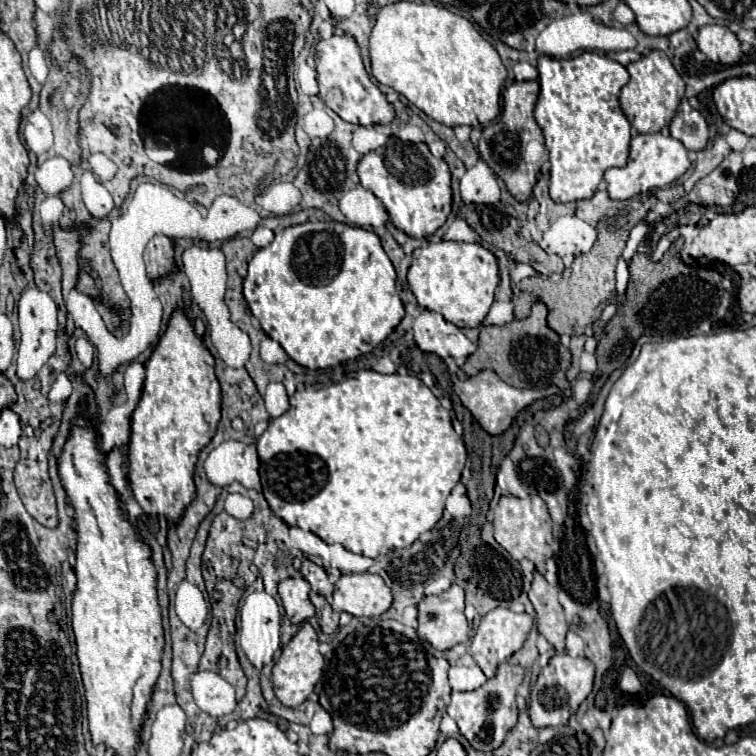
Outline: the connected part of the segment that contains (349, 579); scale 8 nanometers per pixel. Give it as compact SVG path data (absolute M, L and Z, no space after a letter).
M344 574L334 586L334 612L374 618L384 614L392 604L392 592L376 574Z

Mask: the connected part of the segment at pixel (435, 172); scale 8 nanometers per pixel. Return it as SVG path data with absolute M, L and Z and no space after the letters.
M392 136L386 146L360 158L358 176L360 184L386 206L392 224L412 238L426 238L434 234L450 214L450 168L442 158L432 156L426 144L404 144Z

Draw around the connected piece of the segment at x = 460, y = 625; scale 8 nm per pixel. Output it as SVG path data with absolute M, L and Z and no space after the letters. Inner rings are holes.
M452 584L446 592L438 596L426 596L418 604L418 634L428 640L436 650L448 650L460 642L468 642L470 628L464 616L464 590L458 584Z

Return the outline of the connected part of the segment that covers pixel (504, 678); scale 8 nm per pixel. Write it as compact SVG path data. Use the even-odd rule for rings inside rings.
M500 664L496 670L496 676L486 680L480 688L472 692L452 692L452 700L448 704L450 718L456 720L460 732L466 736L470 746L480 752L492 752L496 750L506 732L516 726L518 710L516 710L516 688L520 686L524 678L524 670L514 664Z

